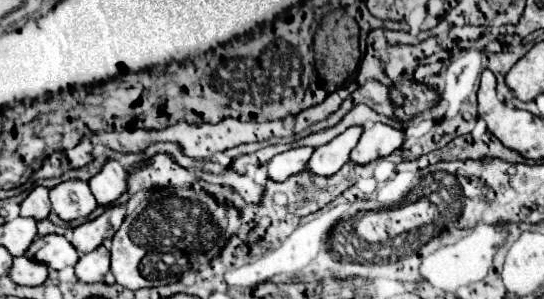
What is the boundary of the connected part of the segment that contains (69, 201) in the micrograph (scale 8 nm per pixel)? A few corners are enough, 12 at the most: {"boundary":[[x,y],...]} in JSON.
{"boundary":[[84,180],[50,188],[62,220],[86,218],[98,204]]}

